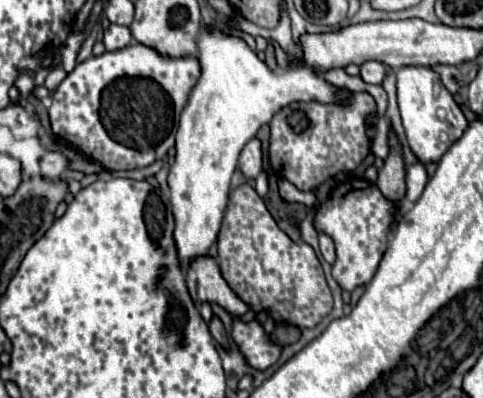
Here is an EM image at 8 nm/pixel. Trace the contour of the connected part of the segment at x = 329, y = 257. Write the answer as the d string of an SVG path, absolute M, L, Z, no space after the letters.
M320 233L320 251L322 251L322 257L332 265L334 263L334 259L336 259L336 255L334 255L334 243L332 243L332 237L330 235L324 235L324 233Z

